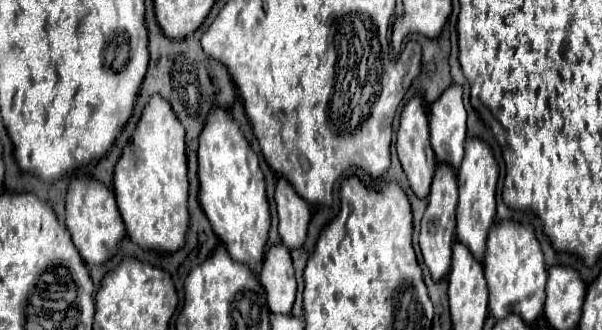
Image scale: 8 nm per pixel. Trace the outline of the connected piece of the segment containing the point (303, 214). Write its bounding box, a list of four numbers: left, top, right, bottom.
[276,178,310,250]

